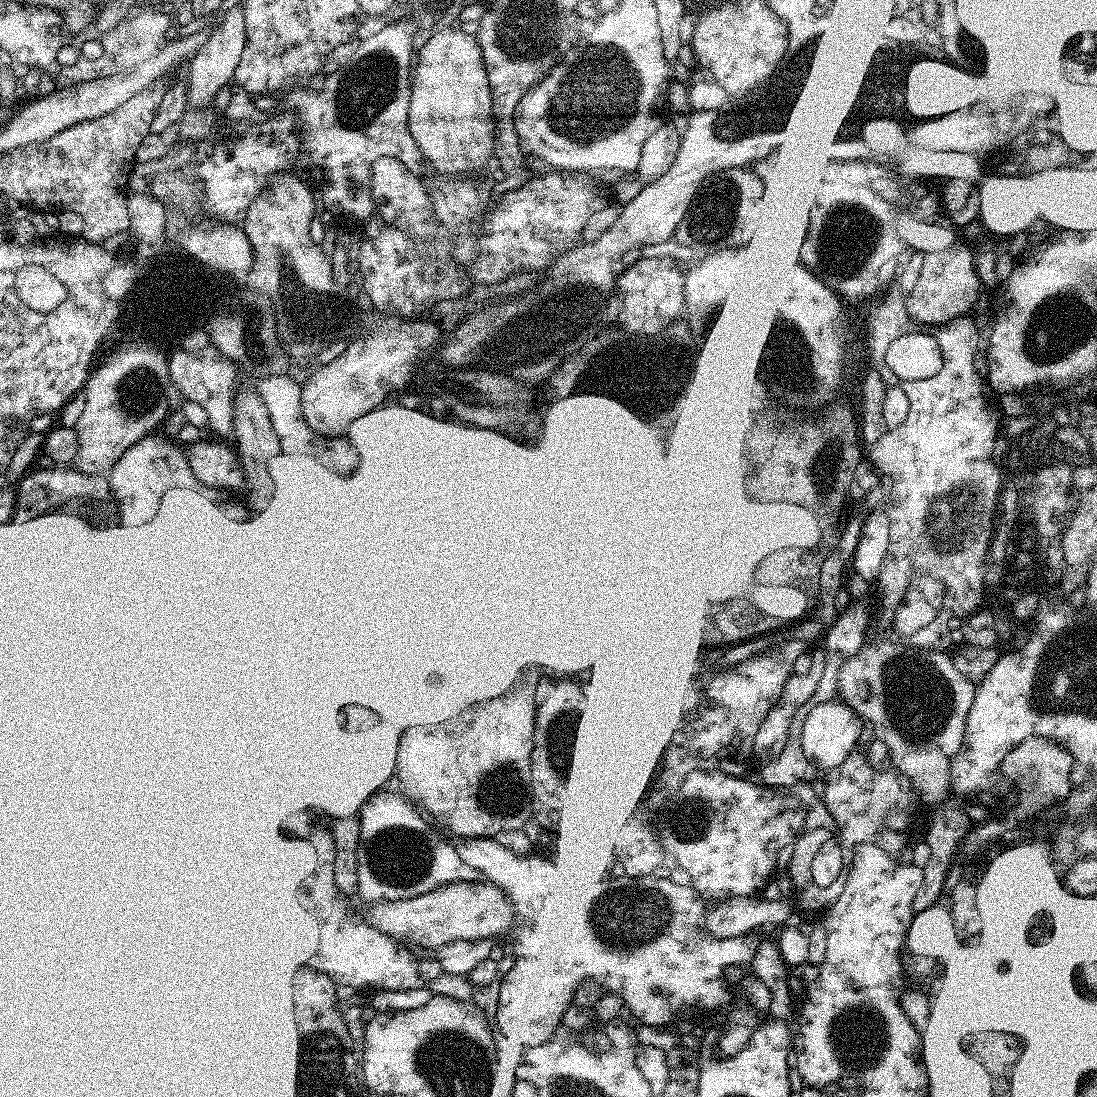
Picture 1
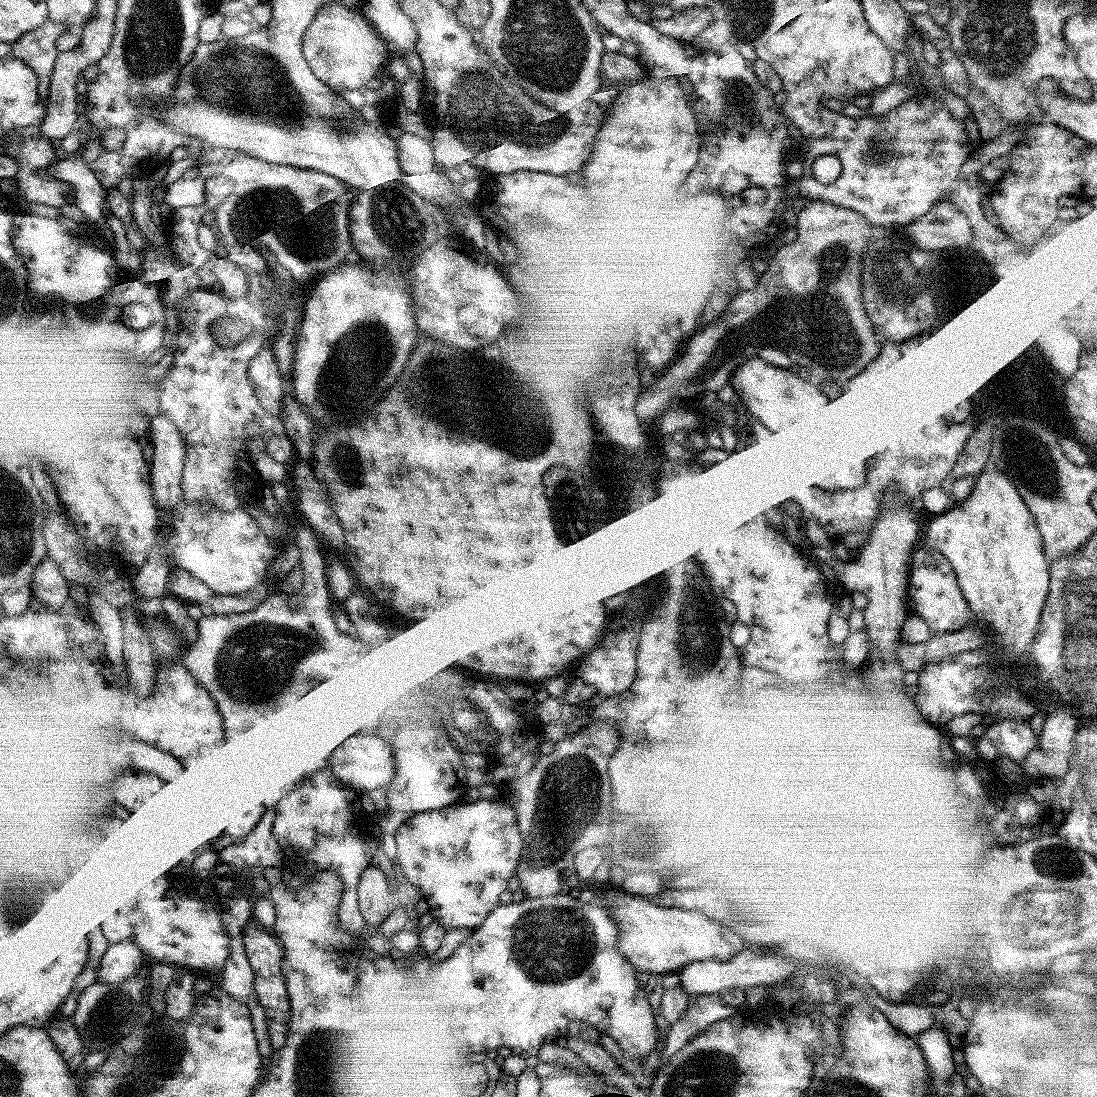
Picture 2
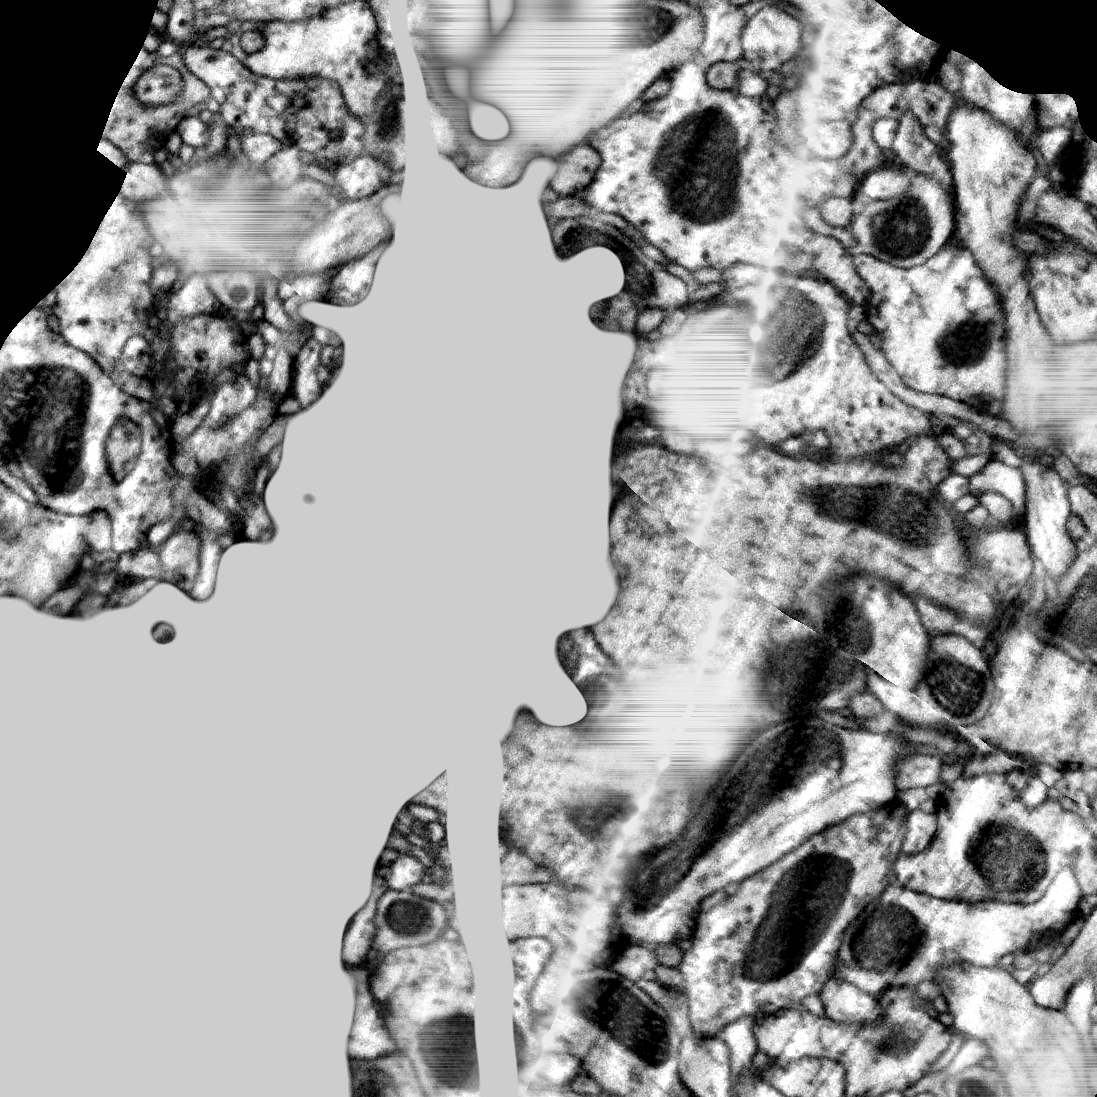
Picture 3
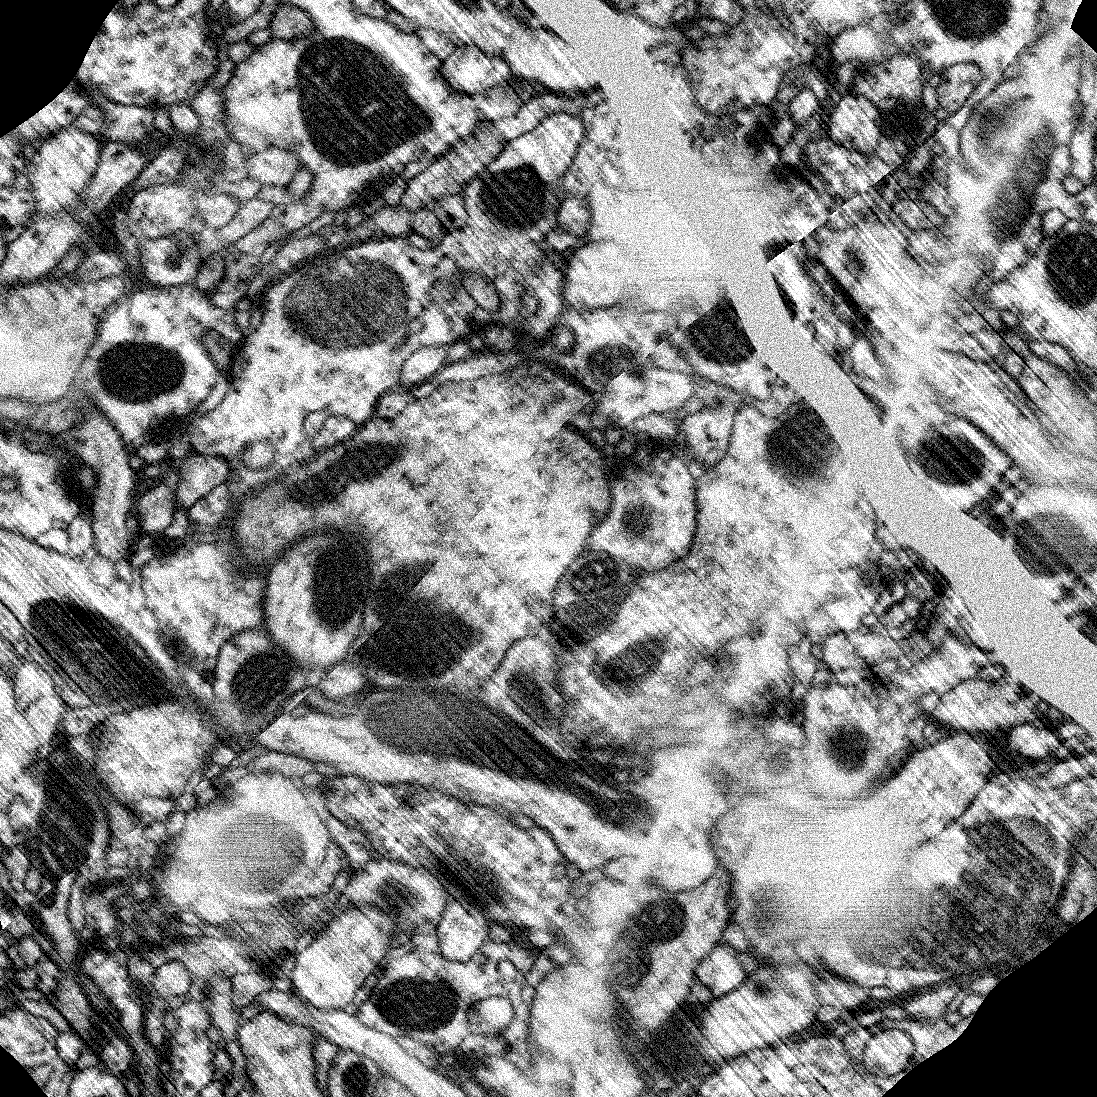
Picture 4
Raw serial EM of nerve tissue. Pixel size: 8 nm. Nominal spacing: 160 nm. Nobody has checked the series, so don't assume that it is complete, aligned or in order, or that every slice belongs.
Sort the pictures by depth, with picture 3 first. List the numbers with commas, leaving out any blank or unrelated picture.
3, 4, 1, 2

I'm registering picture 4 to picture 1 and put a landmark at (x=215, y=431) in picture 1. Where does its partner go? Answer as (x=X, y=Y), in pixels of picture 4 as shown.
(x=747, y=906)

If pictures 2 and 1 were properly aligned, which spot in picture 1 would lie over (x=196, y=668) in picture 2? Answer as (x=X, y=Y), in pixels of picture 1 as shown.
(x=960, y=691)

